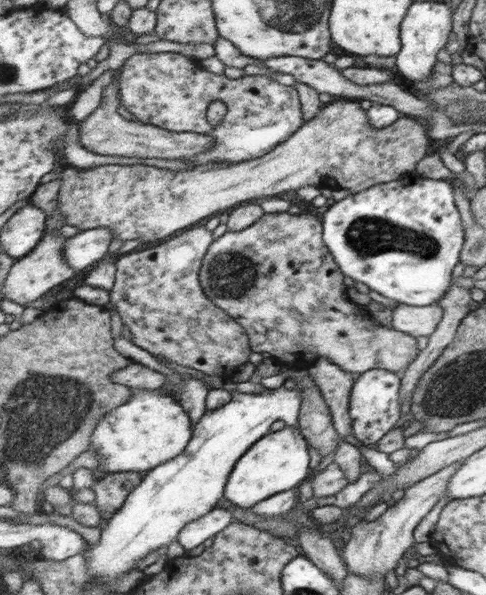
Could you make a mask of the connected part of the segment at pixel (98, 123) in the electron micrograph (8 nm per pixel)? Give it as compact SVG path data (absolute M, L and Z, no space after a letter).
M119 76L102 90L102 102L95 112L80 124L81 143L96 154L104 156L127 156L132 158L165 158L168 160L187 160L200 156L203 152L215 146L215 140L207 134L183 133L162 129L158 126L142 123L141 121L126 120L118 114L116 108L120 102Z

